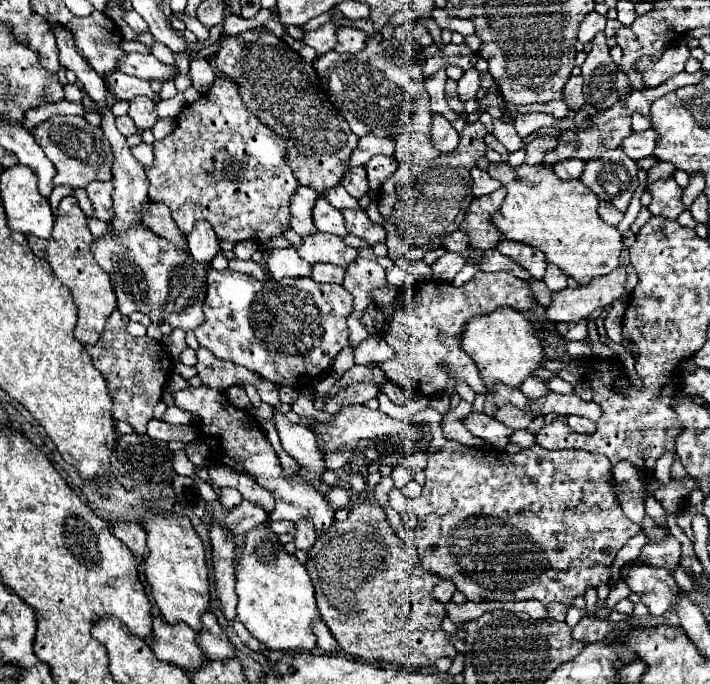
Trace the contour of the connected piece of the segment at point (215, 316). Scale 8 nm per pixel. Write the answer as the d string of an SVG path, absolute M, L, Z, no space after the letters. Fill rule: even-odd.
M215 270L207 272L207 298L203 304L205 322L195 330L201 346L209 348L223 360L231 360L247 370L259 374L261 378L275 382L279 386L307 388L319 376L329 372L335 356L349 344L347 316L353 310L353 296L339 284L319 284L311 278L287 278L287 280L257 280L253 276Z

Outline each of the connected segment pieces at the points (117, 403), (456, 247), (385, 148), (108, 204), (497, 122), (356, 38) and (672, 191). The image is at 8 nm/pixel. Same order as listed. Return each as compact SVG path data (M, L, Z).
M113 310L99 342L93 346L87 344L85 350L93 358L95 368L103 372L103 376L107 378L107 388L109 394L113 396L113 418L125 420L133 426L137 434L145 434L147 422L153 418L153 408L161 400L165 382L173 370L171 358L165 352L165 348L149 336L143 338L131 336L125 328L121 312Z
M461 230L449 234L449 236L445 238L443 246L445 246L449 252L457 252L457 254L463 254L463 256L467 256L469 250L471 250L471 246L469 246L469 242L467 242L467 234L463 234Z
M365 134L363 138L359 138L357 150L353 150L347 166L365 164L377 154L395 156L395 144L397 144L397 138L381 138L381 136L375 136L375 134Z
M91 182L85 188L89 200L95 206L95 214L103 222L111 222L115 218L113 212L113 184L111 182Z
M495 118L493 120L493 136L507 148L507 152L515 152L519 148L523 148L523 140L517 134L513 122L507 122L505 118Z
M339 28L337 30L337 46L335 52L339 54L357 54L359 50L365 48L367 34L357 28Z
M663 178L647 186L653 200L649 204L651 214L659 214L663 218L677 218L685 206L681 202L681 188L673 178Z

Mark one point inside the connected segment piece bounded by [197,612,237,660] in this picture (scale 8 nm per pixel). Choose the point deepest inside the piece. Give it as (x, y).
(215, 644)

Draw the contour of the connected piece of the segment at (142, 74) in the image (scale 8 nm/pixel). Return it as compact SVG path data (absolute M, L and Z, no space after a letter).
M131 52L123 54L117 60L117 70L129 74L129 76L139 76L139 78L171 78L177 74L177 70L171 70L169 66L163 66L153 54L141 54L141 52Z

